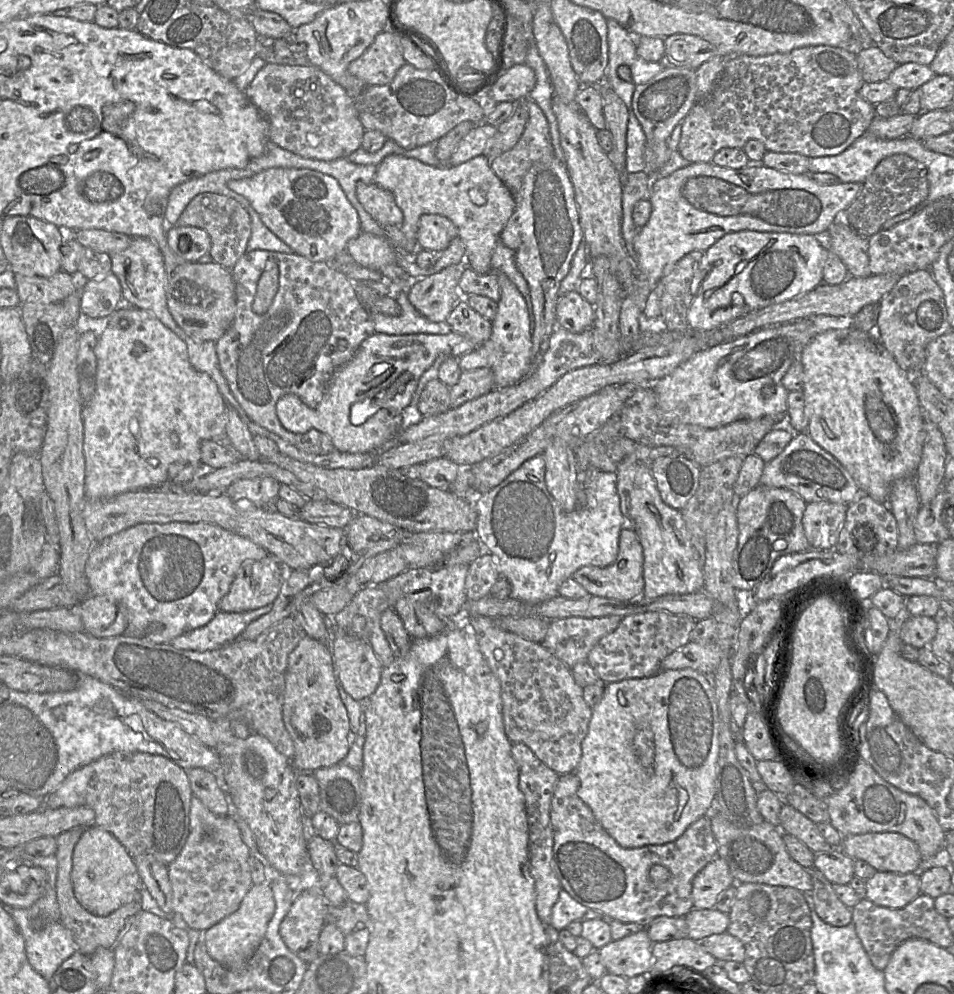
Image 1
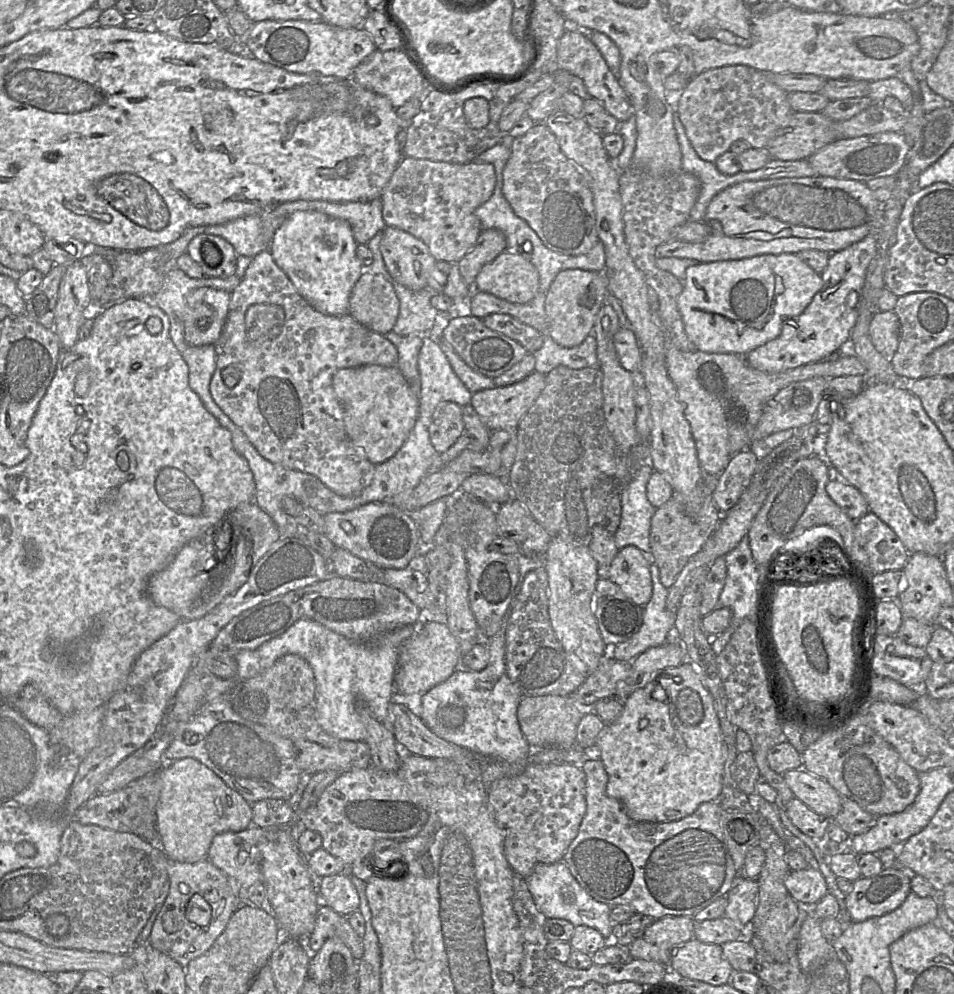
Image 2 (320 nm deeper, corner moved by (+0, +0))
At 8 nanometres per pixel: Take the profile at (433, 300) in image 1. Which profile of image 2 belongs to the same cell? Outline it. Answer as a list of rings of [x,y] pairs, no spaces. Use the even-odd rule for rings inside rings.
[[[494,228],[482,230],[474,247],[457,263],[465,283],[473,288],[483,266],[494,261],[505,248],[503,232]]]

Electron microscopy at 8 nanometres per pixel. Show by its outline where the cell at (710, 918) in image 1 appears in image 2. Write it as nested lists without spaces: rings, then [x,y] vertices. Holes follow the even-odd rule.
[[[738,878],[727,893],[723,917],[741,925],[751,925],[757,908],[759,885],[757,879]]]

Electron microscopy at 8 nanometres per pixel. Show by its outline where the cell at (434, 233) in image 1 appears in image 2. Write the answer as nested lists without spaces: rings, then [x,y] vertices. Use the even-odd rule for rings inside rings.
[[[404,156],[381,194],[386,226],[406,231],[423,241],[437,261],[458,263],[482,232],[475,210],[491,197],[496,184],[492,164],[453,164]]]

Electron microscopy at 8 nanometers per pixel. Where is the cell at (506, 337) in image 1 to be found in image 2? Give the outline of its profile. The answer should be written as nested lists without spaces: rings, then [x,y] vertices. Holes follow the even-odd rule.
[[[502,252],[494,261],[483,266],[473,288],[510,303],[526,304],[539,291],[539,275],[528,259]]]

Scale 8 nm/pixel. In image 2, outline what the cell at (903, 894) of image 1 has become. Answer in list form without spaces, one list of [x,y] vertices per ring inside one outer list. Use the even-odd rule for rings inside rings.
[[[900,866],[884,867],[874,876],[860,877],[846,896],[849,919],[861,922],[889,913],[898,908],[910,892],[910,876]]]

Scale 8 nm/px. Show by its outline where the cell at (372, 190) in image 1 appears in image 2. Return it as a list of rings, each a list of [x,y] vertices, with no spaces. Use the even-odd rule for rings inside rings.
[[[386,226],[381,234],[380,250],[391,276],[410,290],[427,288],[437,263],[427,245],[395,227]]]

